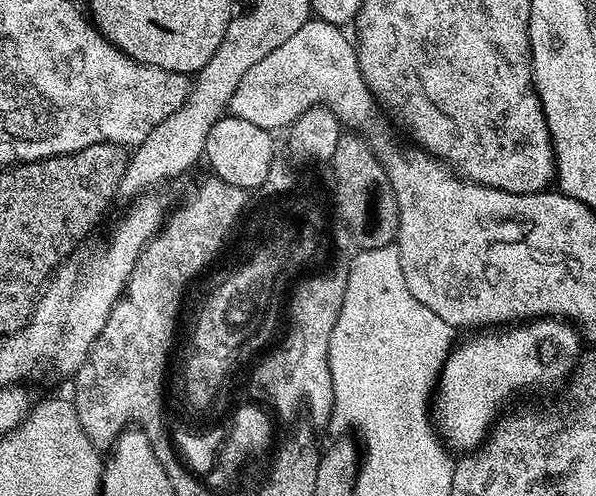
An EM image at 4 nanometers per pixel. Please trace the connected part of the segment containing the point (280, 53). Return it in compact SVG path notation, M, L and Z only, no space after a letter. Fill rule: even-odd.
M317 16L311 17L289 38L244 72L244 80L230 100L229 113L240 120L249 120L256 128L271 132L289 127L313 106L325 105L338 121L350 125L354 132L366 132L374 126L376 99L366 86L360 72L358 52L353 41L346 39L341 26L328 24Z

